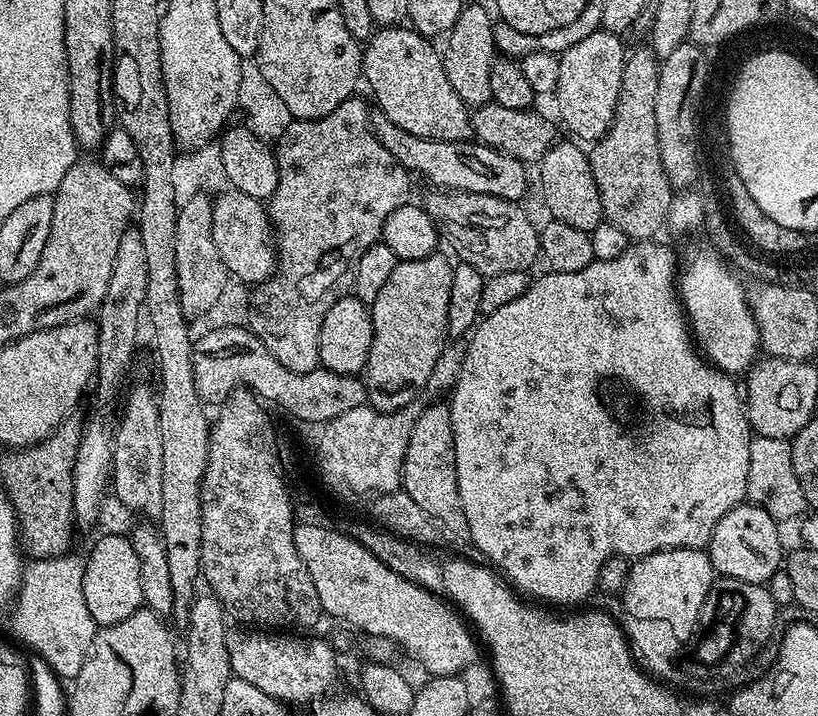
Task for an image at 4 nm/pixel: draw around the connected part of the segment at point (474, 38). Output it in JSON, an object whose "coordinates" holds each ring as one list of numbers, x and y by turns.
{"coordinates":[[465,3,450,32,447,33,446,41,442,44,444,69,454,86,454,90,469,106,487,104,492,100,490,94,490,82,488,81,488,66,497,59,498,53,494,42,494,16,491,11,487,12,480,4]]}

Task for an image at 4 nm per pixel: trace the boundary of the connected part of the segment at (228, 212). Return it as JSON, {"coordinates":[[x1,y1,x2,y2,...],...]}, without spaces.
{"coordinates":[[227,190,212,201,212,229,214,246,227,266,229,273,240,280,241,285,255,286,270,279,278,268,278,249,265,205,235,190]]}

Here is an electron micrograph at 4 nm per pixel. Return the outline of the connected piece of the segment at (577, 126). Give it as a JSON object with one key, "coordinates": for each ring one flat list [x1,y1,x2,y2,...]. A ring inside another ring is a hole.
{"coordinates":[[601,30,590,34,590,38,582,38,582,42,574,42,574,46,559,53,558,86,554,101,560,107,560,116,565,126,573,132,571,135,577,141,601,140,612,124,626,59,626,47,620,40,623,39,617,33]]}

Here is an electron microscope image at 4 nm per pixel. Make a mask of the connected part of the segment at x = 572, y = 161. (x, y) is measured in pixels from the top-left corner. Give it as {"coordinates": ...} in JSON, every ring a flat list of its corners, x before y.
{"coordinates":[[571,139,563,140,553,144,552,149,538,164,544,204,552,211,551,219,567,222,569,226,578,226,578,230,590,234,604,220,598,186,594,182,592,166,588,162,588,152,580,149,583,147]]}

